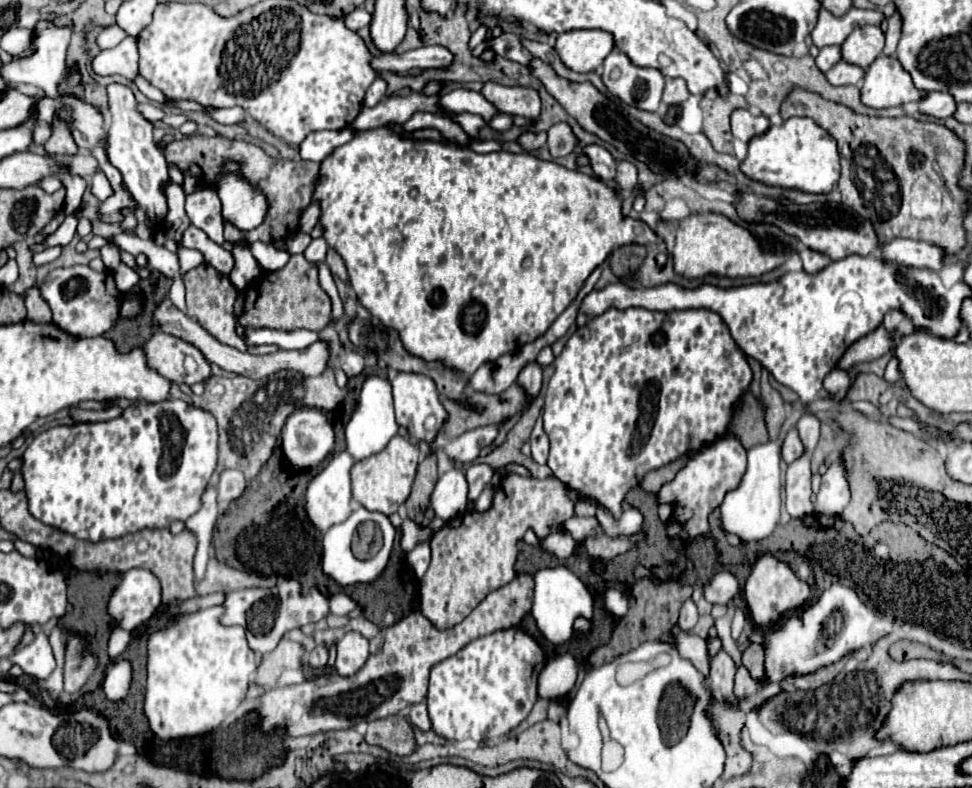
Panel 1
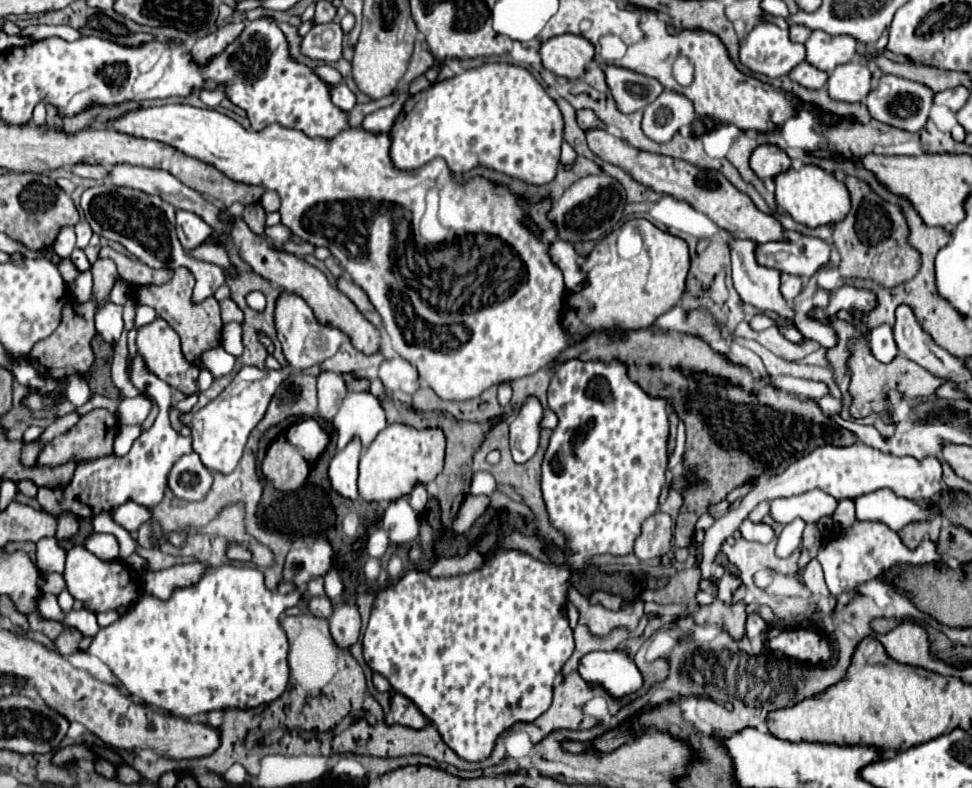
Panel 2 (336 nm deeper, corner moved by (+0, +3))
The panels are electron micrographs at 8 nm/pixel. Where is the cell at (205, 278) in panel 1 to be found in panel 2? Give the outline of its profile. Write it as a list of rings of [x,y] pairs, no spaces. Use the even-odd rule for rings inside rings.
[[[177,268],[173,272],[173,278],[169,282],[165,282],[161,286],[153,286],[153,284],[151,286],[141,286],[141,288],[137,288],[133,292],[133,298],[135,298],[137,304],[149,304],[149,306],[153,306],[157,310],[157,316],[165,318],[173,326],[173,330],[181,338],[181,348],[183,348],[185,358],[191,364],[199,366],[201,364],[199,358],[205,352],[221,346],[223,322],[221,322],[221,306],[219,306],[219,302],[213,296],[209,296],[203,302],[195,304],[193,302],[193,288],[195,288],[193,274],[187,268]]]

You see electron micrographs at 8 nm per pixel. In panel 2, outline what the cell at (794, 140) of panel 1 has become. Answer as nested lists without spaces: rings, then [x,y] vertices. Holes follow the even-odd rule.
[[[805,164],[801,166],[801,170],[789,168],[789,172],[781,172],[781,176],[775,176],[775,200],[785,212],[791,214],[795,222],[801,222],[809,228],[839,222],[851,208],[849,190],[845,188],[845,184],[839,182],[831,172],[815,164]]]

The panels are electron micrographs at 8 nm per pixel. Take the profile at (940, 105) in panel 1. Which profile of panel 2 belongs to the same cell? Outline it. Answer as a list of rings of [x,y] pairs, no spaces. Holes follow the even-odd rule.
[[[887,74],[879,80],[877,88],[873,88],[865,100],[871,116],[883,124],[907,130],[907,132],[919,132],[927,120],[929,120],[929,110],[933,106],[933,92],[931,88],[925,88],[925,84],[917,84],[913,80],[905,80],[901,76]]]

